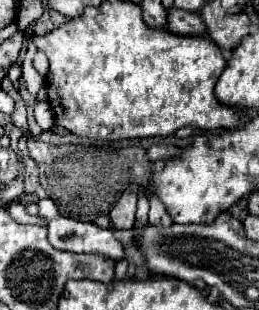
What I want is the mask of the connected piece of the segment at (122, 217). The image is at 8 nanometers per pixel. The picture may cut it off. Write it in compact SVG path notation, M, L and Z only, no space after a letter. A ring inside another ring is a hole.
M130 184L122 192L118 204L112 208L110 220L114 222L116 228L132 228L134 226L134 222L136 222L134 214L136 214L136 202L138 202L138 188L140 188L138 184Z

